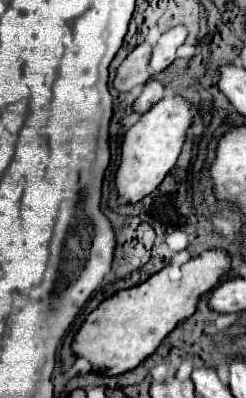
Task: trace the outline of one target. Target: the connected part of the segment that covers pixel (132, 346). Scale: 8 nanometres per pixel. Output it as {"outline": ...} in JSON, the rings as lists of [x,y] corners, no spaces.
{"outline":[[[204,251],[196,259],[184,263],[176,273],[170,267],[154,273],[148,281],[118,291],[116,295],[104,299],[78,329],[72,353],[74,357],[84,357],[90,361],[94,373],[102,375],[122,375],[138,367],[148,355],[152,355],[162,339],[178,325],[178,321],[188,319],[196,311],[198,297],[220,281],[220,277],[230,269],[230,257],[224,251]]]}

